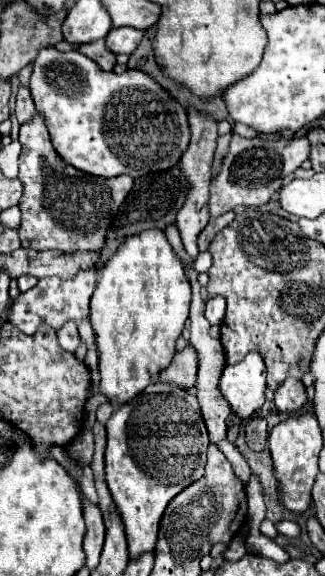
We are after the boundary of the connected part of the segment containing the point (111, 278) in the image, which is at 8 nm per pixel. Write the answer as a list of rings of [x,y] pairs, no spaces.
[[[147,229],[123,241],[115,255],[99,269],[99,279],[91,295],[91,325],[97,335],[99,349],[99,375],[101,375],[101,393],[105,397],[117,399],[117,403],[131,401],[141,393],[155,375],[159,375],[165,365],[175,355],[175,341],[183,331],[183,325],[189,317],[191,287],[183,269],[183,261],[177,257],[161,229]]]

